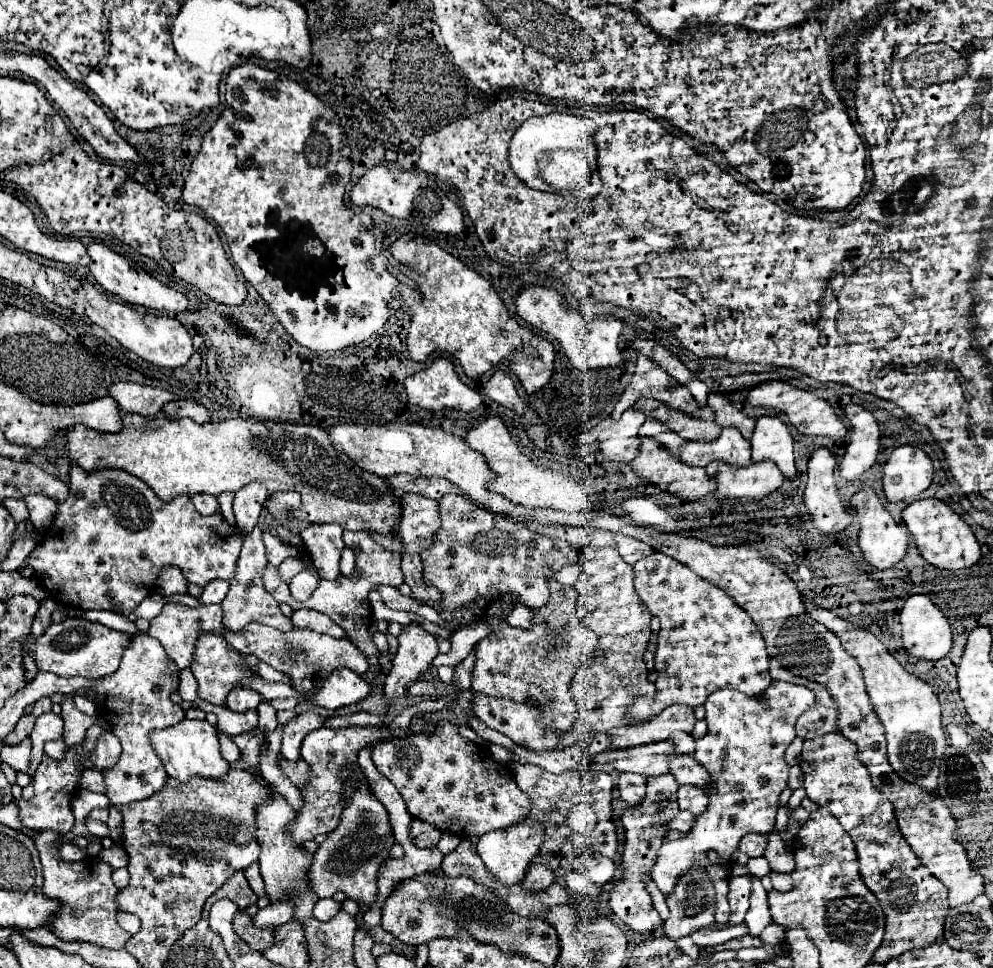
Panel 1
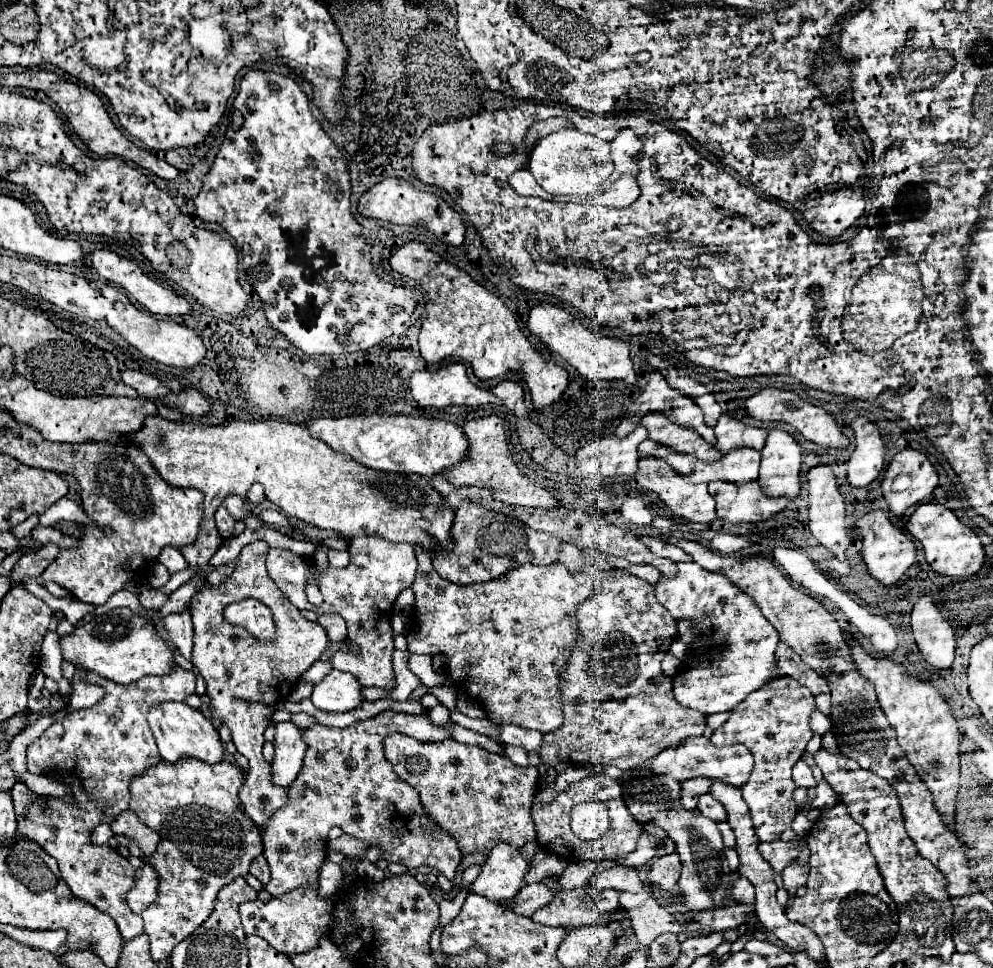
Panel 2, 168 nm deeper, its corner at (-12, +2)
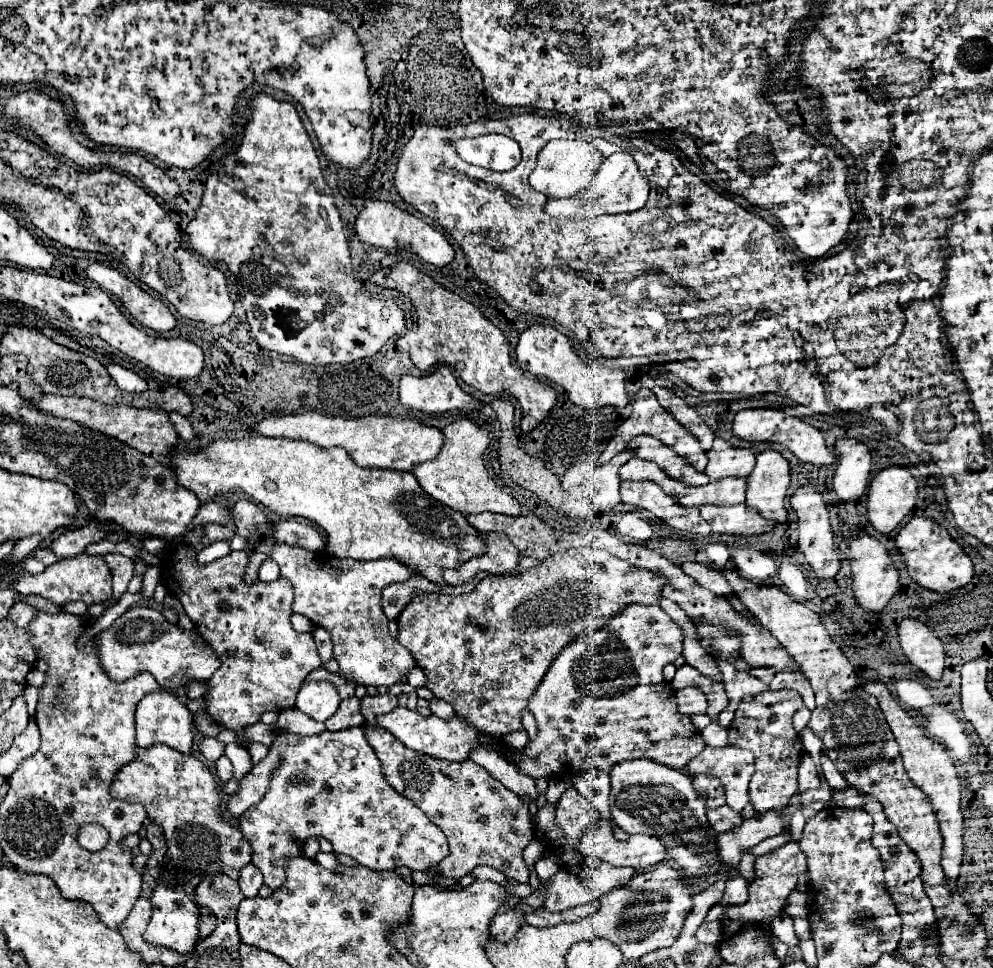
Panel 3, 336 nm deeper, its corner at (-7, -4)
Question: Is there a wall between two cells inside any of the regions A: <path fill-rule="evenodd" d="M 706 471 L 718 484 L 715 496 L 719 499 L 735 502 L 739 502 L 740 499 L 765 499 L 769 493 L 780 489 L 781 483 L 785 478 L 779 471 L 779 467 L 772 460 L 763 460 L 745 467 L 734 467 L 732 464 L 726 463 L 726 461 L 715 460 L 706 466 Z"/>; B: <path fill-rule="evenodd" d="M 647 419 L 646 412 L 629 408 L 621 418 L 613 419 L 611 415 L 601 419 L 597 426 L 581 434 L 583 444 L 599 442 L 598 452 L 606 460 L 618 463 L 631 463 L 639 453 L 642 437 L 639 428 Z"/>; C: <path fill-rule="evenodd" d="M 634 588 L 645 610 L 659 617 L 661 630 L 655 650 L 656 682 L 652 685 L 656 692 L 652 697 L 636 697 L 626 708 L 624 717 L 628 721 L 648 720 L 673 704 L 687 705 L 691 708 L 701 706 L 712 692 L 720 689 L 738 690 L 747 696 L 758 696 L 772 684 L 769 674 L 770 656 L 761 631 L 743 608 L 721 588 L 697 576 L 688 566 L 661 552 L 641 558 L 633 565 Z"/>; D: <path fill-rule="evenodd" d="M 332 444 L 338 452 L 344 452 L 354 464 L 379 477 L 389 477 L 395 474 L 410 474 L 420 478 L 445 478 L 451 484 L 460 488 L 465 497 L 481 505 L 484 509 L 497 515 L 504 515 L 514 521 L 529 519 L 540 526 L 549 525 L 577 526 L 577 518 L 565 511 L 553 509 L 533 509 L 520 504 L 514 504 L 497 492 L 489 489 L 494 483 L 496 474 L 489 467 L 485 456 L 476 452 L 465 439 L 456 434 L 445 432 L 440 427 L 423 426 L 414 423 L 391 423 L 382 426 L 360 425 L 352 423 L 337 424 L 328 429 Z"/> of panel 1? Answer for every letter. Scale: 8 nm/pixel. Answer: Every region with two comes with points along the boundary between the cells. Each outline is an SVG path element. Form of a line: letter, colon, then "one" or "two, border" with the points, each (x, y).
A: one
B: one
C: one
D: one

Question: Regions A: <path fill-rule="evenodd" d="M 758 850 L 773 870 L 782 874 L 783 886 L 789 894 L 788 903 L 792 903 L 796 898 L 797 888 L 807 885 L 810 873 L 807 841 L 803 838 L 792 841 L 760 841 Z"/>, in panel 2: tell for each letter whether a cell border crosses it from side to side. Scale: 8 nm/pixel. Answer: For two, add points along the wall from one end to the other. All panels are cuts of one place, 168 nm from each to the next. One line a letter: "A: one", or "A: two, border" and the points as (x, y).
A: two, border (806, 864), (796, 860), (793, 861), (782, 873)

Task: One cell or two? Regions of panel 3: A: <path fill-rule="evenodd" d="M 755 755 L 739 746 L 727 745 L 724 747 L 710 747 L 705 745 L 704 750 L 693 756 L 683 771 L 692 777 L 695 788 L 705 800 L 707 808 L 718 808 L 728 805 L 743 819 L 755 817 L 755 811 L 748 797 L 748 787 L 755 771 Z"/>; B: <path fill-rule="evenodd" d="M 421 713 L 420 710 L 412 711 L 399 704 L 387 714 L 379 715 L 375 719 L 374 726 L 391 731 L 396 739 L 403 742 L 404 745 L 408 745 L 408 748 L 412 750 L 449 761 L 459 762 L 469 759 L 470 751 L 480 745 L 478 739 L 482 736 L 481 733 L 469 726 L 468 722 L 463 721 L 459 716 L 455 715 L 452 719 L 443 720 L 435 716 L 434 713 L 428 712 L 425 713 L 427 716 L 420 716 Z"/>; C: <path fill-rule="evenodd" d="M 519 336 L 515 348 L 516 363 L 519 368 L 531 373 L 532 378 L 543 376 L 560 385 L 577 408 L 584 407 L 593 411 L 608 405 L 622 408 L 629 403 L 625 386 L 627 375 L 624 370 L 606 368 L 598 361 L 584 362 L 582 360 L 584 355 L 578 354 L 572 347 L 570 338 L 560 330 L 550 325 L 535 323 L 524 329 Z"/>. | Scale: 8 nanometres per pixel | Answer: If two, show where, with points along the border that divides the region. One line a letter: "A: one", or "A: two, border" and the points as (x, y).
A: two, border (692, 777), (697, 774), (704, 774), (715, 778), (723, 789), (726, 804)
B: one
C: one

